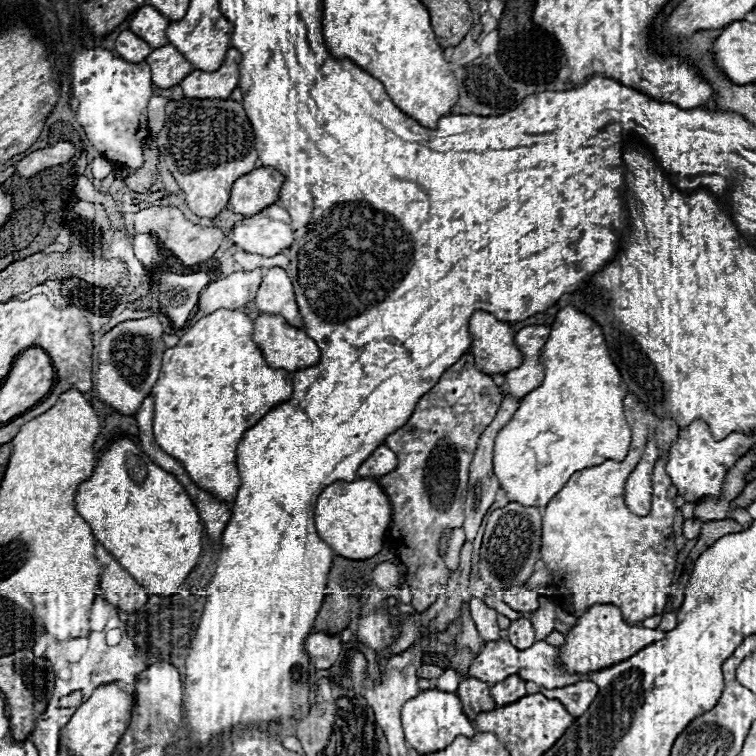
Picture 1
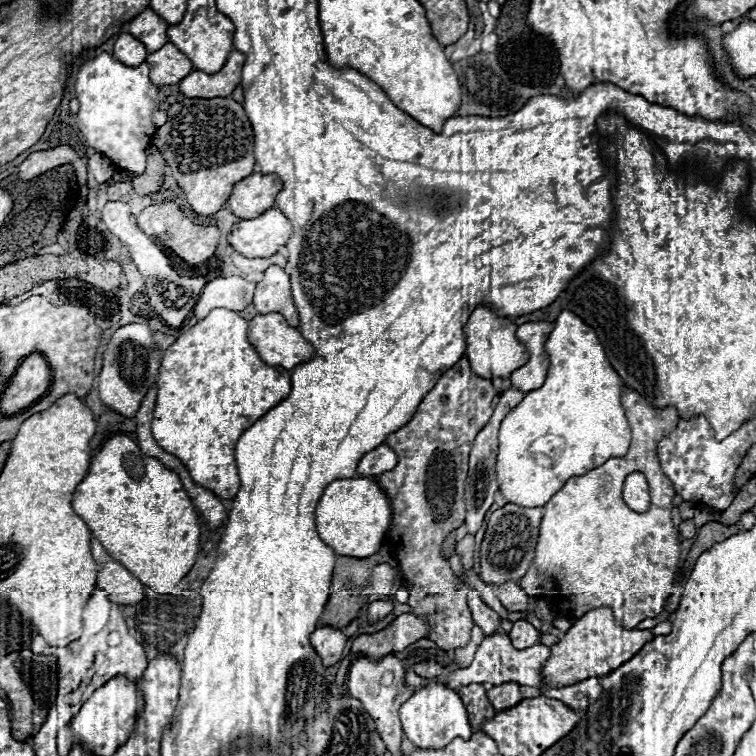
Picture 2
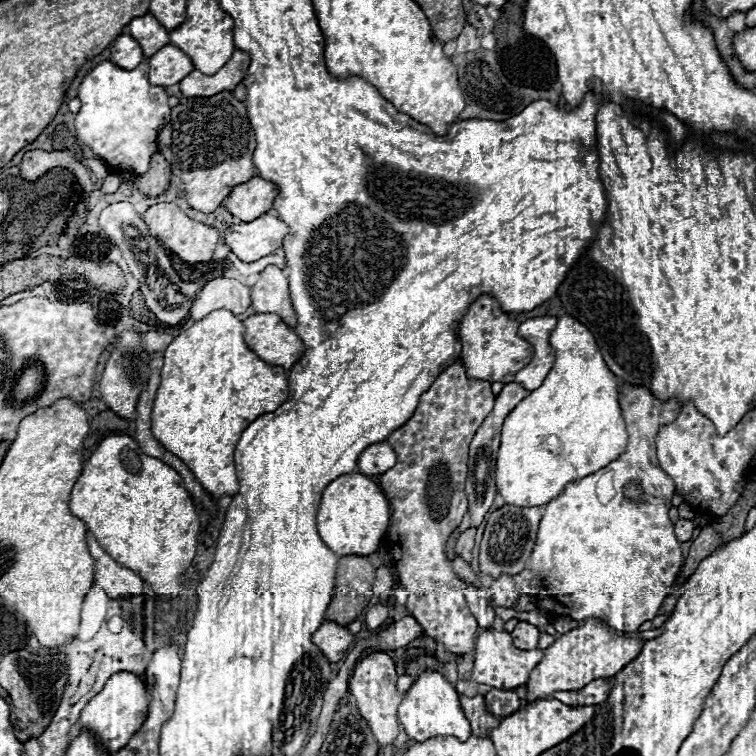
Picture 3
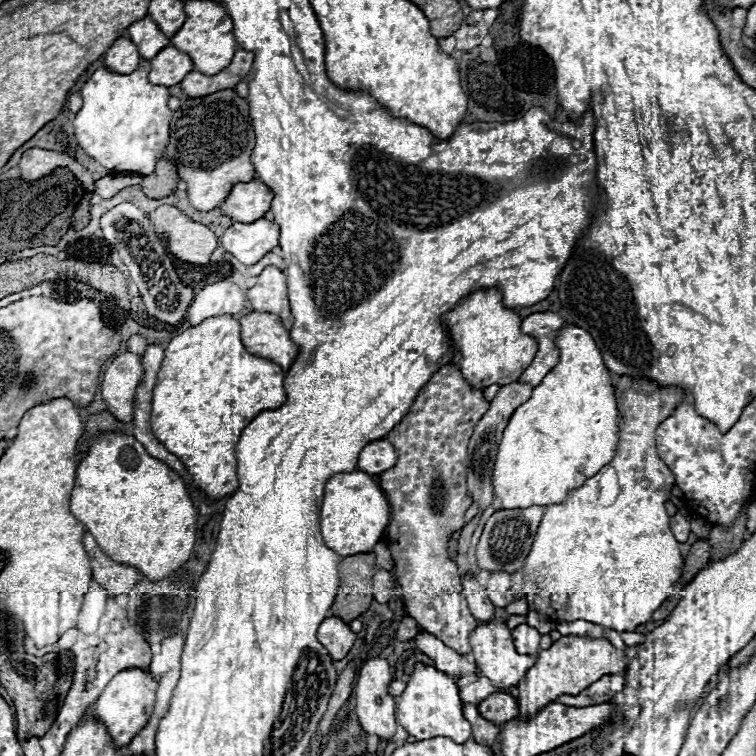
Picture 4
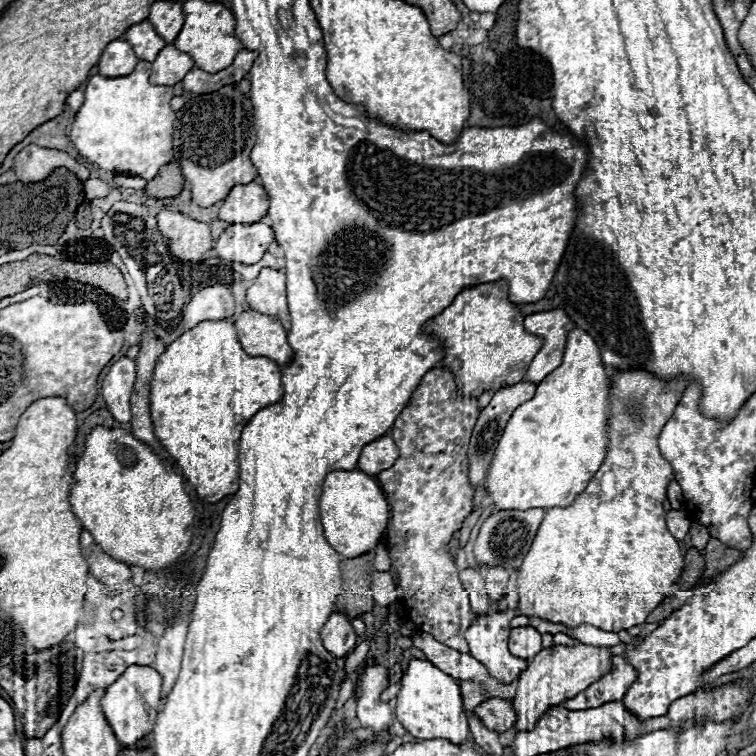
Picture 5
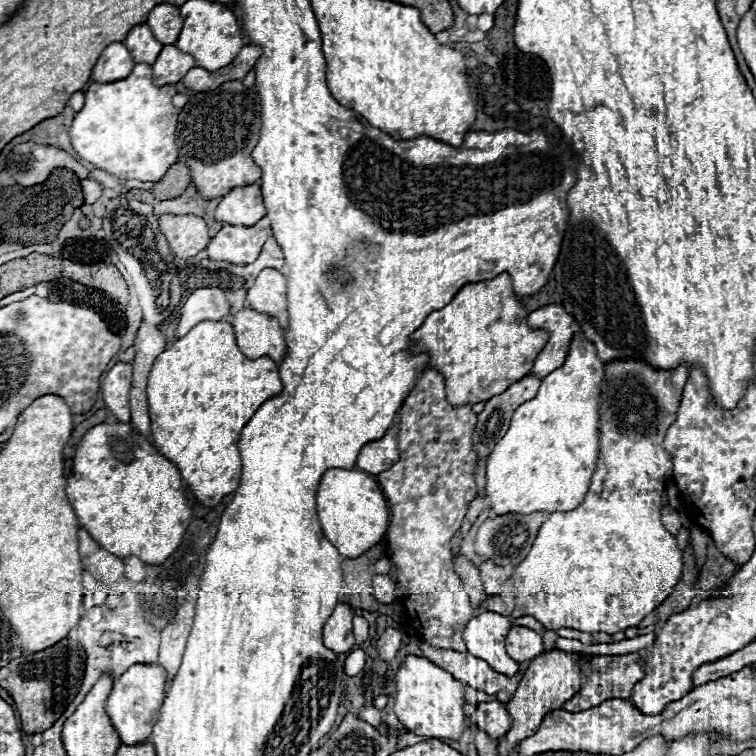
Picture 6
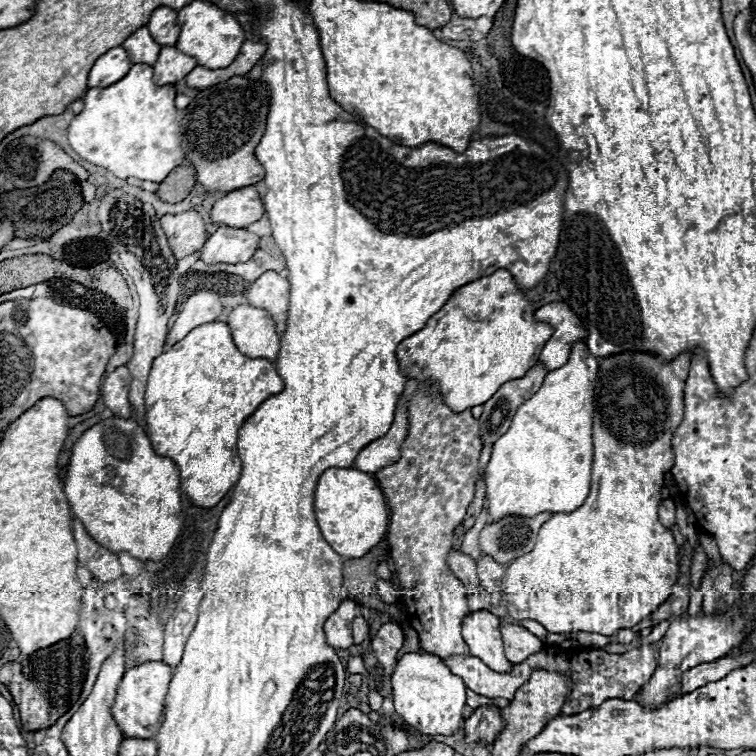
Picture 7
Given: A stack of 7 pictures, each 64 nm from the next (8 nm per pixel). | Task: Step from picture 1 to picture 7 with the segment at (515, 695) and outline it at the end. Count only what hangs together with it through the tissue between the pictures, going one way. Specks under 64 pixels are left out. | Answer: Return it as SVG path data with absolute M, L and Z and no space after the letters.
M480 706L474 710L474 714L470 718L466 718L464 728L462 728L462 736L464 742L482 742L482 744L492 744L494 738L500 734L502 730L502 718L500 718L500 710L494 706Z

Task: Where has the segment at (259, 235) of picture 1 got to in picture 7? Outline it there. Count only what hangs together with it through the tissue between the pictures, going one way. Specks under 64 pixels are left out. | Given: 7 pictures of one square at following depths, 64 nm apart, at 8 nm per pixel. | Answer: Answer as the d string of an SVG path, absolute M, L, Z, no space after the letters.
M222 226L200 250L200 260L206 264L238 264L252 258L258 250L258 236L250 234L246 228Z

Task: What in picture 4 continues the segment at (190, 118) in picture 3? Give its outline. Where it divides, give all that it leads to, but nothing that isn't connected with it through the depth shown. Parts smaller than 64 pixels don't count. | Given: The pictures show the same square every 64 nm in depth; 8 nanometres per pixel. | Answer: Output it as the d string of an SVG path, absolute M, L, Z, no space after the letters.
M230 88L210 96L188 98L174 112L168 156L176 162L178 174L186 182L188 198L196 210L206 212L216 208L228 196L234 184L254 180L256 172L250 162L254 130L248 114L248 102Z

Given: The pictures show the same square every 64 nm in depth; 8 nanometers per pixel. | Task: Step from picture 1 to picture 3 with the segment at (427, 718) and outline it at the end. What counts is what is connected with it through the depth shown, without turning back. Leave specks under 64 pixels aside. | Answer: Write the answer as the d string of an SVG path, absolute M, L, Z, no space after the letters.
M424 670L416 676L414 684L408 688L404 700L398 706L398 720L406 734L416 742L424 742L436 736L456 736L462 742L470 738L470 722L462 712L456 688L436 670Z

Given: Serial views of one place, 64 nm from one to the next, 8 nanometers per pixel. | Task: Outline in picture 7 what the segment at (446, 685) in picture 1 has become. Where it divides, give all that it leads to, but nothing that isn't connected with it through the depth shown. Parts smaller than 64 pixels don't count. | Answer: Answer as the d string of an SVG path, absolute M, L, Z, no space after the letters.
M488 610L470 612L462 620L462 636L470 646L470 654L480 658L488 668L506 672L512 664L504 658L500 618Z

